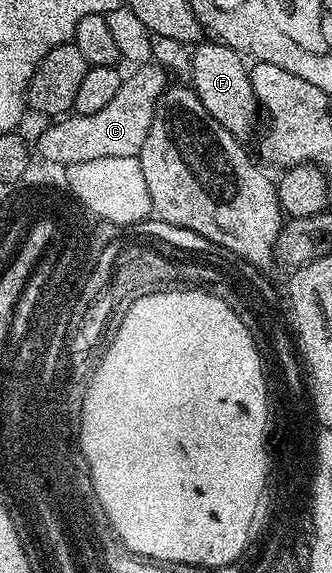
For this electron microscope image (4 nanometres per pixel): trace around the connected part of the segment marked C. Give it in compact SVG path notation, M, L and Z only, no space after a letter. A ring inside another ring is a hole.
M145 62L142 68L134 70L130 76L126 75L121 81L119 90L115 93L115 98L111 98L111 102L107 102L107 106L103 106L103 110L99 110L99 114L87 114L79 116L76 114L66 115L64 118L58 119L51 128L37 140L37 148L35 144L35 152L38 157L42 155L56 157L56 160L79 160L92 156L108 156L113 158L127 158L128 156L140 157L143 142L147 142L147 130L151 130L151 122L153 116L157 112L157 103L161 100L161 95L165 93L167 87L167 72L159 64L154 62Z

